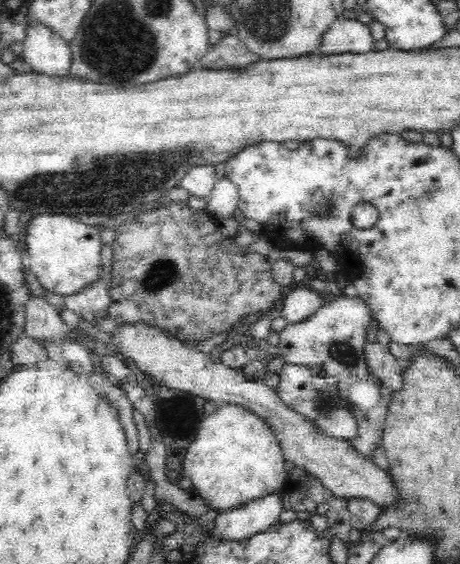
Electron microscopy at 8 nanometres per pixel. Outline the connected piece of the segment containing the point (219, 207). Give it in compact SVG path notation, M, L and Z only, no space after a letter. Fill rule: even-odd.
M226 177L216 180L215 186L206 197L208 208L206 209L213 219L228 219L238 206L237 187Z

